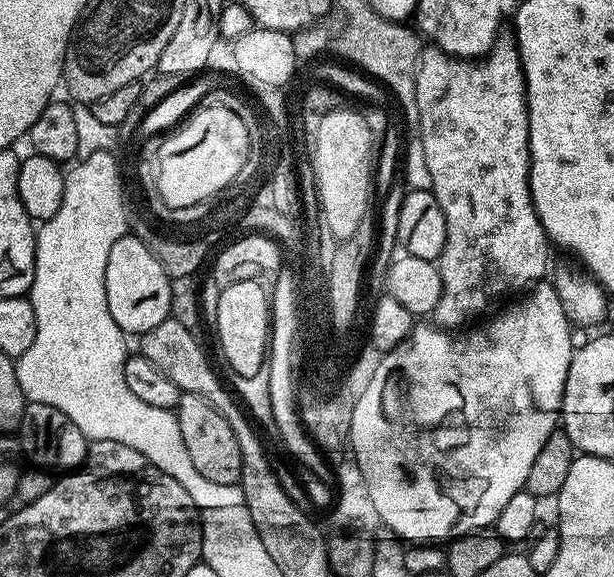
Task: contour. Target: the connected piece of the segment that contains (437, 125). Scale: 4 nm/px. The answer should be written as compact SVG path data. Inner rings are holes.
M499 35L493 48L486 53L481 62L459 60L449 56L446 52L441 52L438 48L427 47L418 62L416 106L418 107L416 128L423 140L425 161L432 176L429 191L433 192L436 202L440 202L440 210L444 210L444 222L446 223L444 250L436 261L438 273L442 279L442 297L434 308L432 320L437 327L458 330L471 322L477 321L479 319L477 316L485 308L492 307L497 300L503 299L502 301L505 301L507 298L513 297L515 294L539 283L545 277L542 275L546 272L546 263L549 262L550 251L552 251L546 238L546 231L542 228L542 223L536 214L534 203L530 197L530 139L528 138L528 110L526 109L526 80L522 76L522 60L518 56L518 46L514 43L513 35Z

